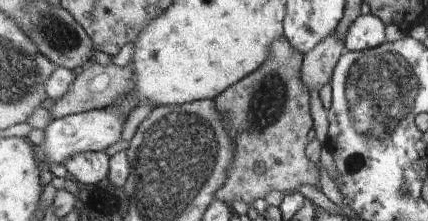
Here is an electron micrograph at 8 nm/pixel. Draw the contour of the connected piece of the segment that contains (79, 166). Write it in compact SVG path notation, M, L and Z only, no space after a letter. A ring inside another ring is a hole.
M85 151L65 161L70 177L80 185L104 183L110 171L110 157L105 152Z

